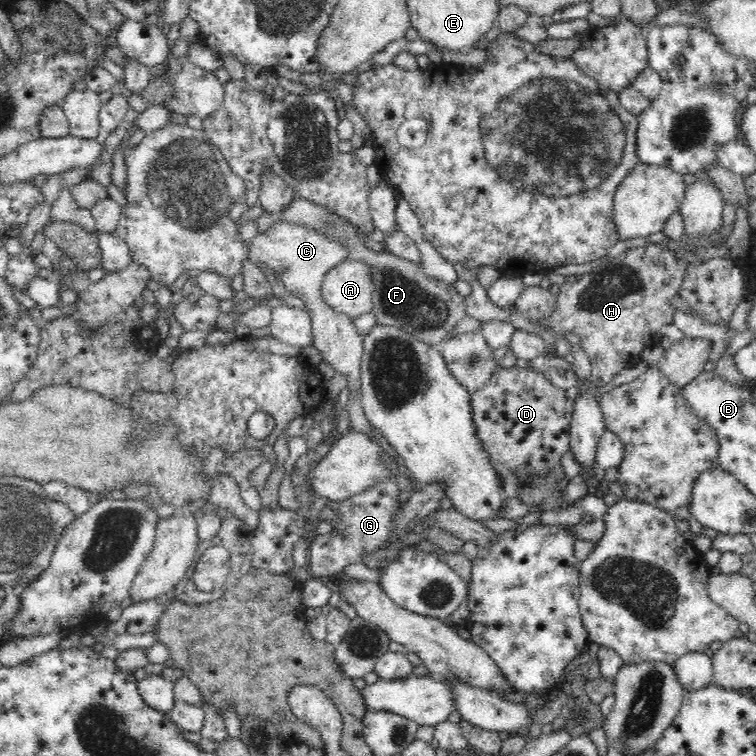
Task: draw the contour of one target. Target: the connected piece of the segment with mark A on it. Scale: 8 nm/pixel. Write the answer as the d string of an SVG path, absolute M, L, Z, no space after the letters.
M348 259L325 276L322 297L336 312L353 320L373 312L375 284L371 266Z

